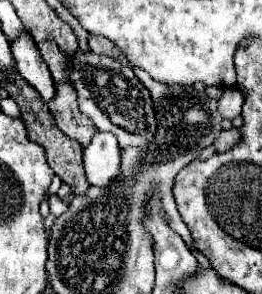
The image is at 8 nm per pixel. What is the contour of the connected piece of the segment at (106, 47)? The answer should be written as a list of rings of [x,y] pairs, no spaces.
[[[90,36],[90,38],[88,38],[88,46],[90,46],[90,50],[96,52],[96,54],[106,54],[106,56],[112,56],[112,58],[122,56],[122,52],[118,50],[118,46],[112,44],[110,40],[106,40],[104,36]]]

